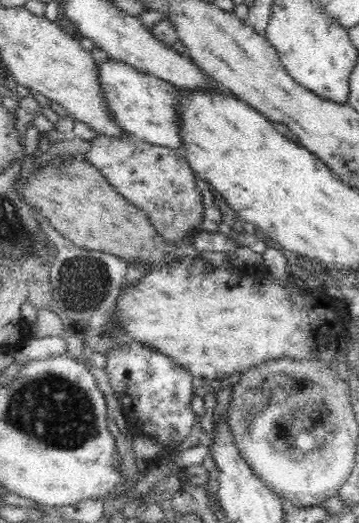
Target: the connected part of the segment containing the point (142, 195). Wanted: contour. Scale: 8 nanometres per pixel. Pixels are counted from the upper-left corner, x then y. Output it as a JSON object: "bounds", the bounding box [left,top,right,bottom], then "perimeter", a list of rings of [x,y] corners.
{"bounds":[83,136,205,241],"perimeter":[[[112,136],[96,138],[93,147],[83,156],[91,166],[108,180],[113,188],[124,195],[131,204],[140,208],[149,218],[156,231],[167,241],[178,241],[182,237],[200,230],[205,210],[202,203],[202,185],[196,183],[194,171],[183,158],[180,150],[145,143],[132,136]]]}

